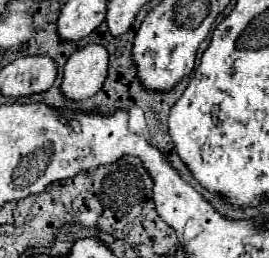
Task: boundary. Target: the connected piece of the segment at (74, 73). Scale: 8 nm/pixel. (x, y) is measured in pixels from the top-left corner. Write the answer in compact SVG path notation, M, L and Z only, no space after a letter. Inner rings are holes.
M90 44L74 52L62 74L62 94L68 100L80 102L92 98L104 84L108 74L108 52L104 46Z

